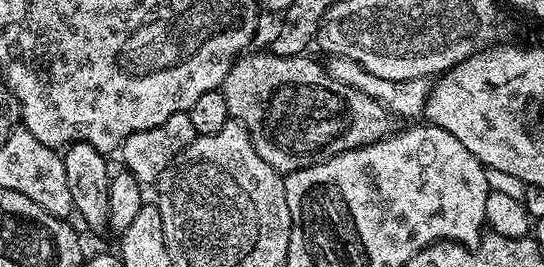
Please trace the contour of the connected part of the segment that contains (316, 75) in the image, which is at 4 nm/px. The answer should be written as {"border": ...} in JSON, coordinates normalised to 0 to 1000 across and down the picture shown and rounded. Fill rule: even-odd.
{"border":[[[463,199],[443,202],[415,270],[408,326],[415,404],[452,476],[474,584],[517,655],[592,614],[629,569],[713,513],[713,416],[673,345],[614,300],[590,236],[586,247],[577,221],[550,202]]]}

